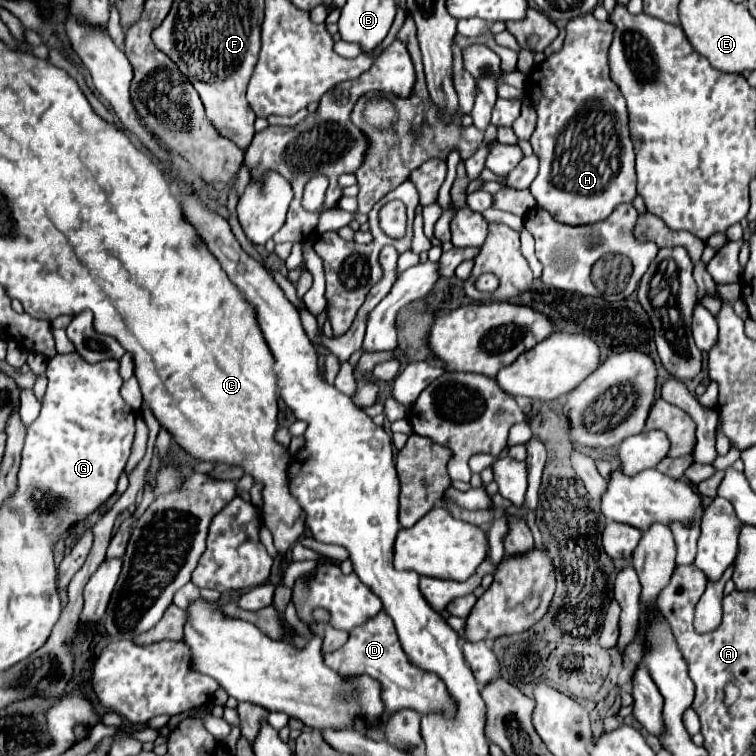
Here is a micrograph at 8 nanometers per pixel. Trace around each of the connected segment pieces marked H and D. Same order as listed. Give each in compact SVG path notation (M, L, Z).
M592 14L574 18L566 26L562 50L548 56L526 78L526 90L538 112L538 124L530 144L534 154L540 158L540 172L530 186L530 192L538 200L538 206L550 210L558 222L570 226L600 222L608 218L618 204L632 202L636 196L634 148L628 130L628 110L622 92L610 78L608 66L608 48L612 36L614 24L610 20L598 22Z
M384 612L378 614L378 618L370 618L370 622L364 622L362 626L350 630L346 644L334 652L322 652L322 658L326 660L326 666L334 668L334 672L344 680L364 674L380 682L380 696L384 702L384 714L380 716L380 720L406 708L418 712L420 716L442 714L444 718L454 718L456 714L456 702L450 698L444 682L436 674L418 670L406 658L406 652L402 650L402 644L398 642L398 634L394 630L394 622Z

